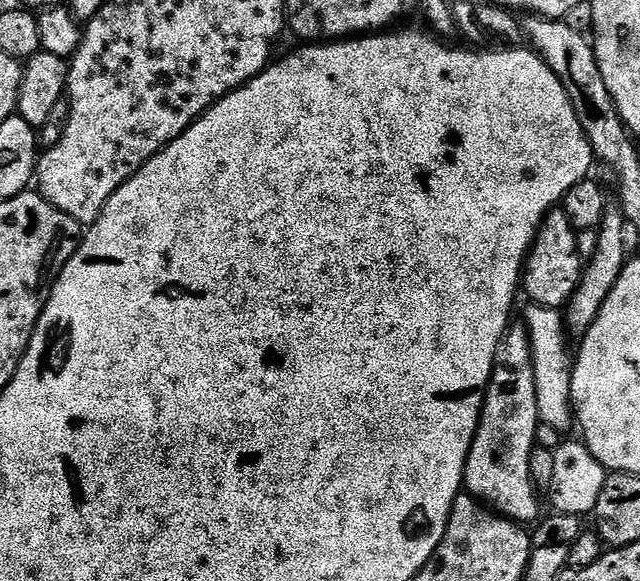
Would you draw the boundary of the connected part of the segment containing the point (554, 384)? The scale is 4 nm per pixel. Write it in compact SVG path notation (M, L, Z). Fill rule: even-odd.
M529 303L524 312L524 325L531 338L532 360L535 364L535 393L541 423L550 425L561 434L574 426L572 399L572 356L566 346L568 331L566 320L559 309L540 307Z

